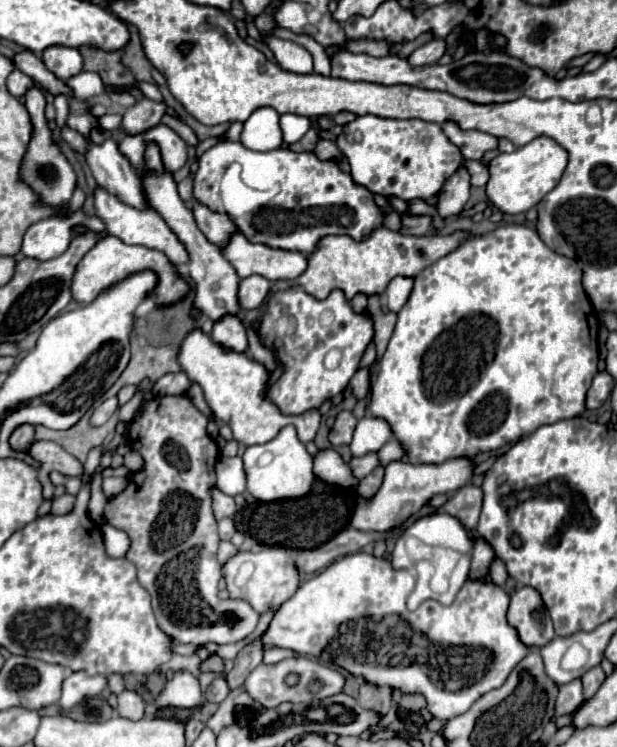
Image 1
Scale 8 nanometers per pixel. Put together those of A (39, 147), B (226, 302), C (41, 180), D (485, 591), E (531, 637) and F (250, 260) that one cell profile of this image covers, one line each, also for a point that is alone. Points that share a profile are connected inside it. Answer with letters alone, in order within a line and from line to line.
A C
B
D
E
F

